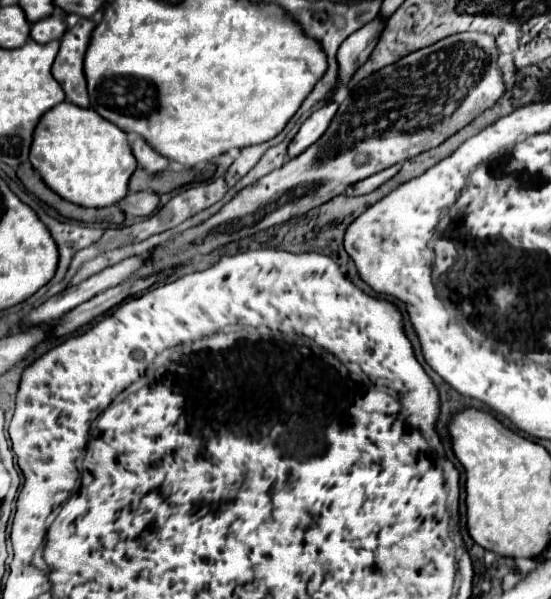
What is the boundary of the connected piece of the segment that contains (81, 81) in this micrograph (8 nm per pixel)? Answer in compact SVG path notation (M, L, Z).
M84 17L74 27L70 27L60 39L60 51L52 67L52 75L66 91L66 97L80 107L88 107L88 91L82 61L94 27L96 23Z

